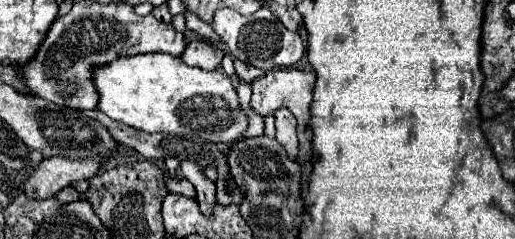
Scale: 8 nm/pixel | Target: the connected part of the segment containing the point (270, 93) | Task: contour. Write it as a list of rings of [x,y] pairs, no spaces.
[[[274,69],[274,71],[268,71],[262,79],[252,83],[252,101],[250,101],[254,113],[258,113],[260,117],[272,115],[280,107],[290,109],[290,113],[296,117],[296,121],[298,121],[296,131],[298,131],[298,141],[300,141],[296,161],[302,165],[304,177],[310,175],[310,157],[312,157],[312,147],[310,147],[312,135],[308,130],[308,121],[310,121],[310,103],[312,103],[314,81],[316,81],[316,75],[312,71],[306,73],[306,71],[298,71],[298,69]]]

